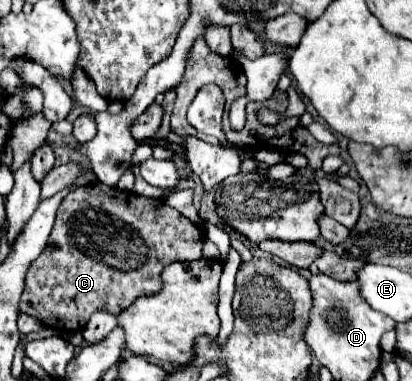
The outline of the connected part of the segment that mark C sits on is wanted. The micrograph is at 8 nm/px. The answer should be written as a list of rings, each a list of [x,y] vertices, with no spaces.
[[[99,181],[75,189],[65,197],[63,213],[59,213],[59,223],[55,223],[55,227],[63,227],[63,235],[53,231],[51,245],[45,247],[29,267],[19,309],[57,331],[81,331],[97,309],[109,309],[109,313],[119,315],[139,295],[155,293],[163,267],[175,261],[201,259],[201,245],[205,239],[201,225],[191,223],[165,201],[139,197],[133,191],[121,191]]]

